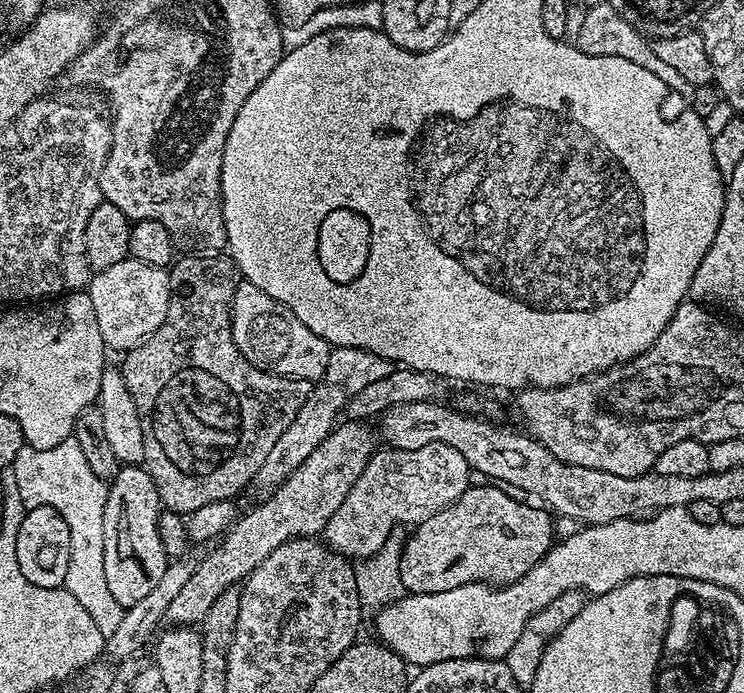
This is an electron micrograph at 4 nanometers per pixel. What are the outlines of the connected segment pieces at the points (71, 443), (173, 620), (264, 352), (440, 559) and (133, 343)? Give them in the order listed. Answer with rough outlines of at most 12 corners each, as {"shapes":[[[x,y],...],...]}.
{"shapes":[[[75,438],[12,463],[25,509],[70,530],[63,587],[105,638],[125,608],[106,582],[108,484]],[[349,419],[207,549],[164,620],[203,625],[282,542],[323,533],[376,451]],[[237,283],[234,346],[250,366],[322,378],[330,345],[282,302]],[[469,486],[403,541],[408,594],[513,584],[554,516]],[[129,258],[86,291],[105,349],[129,352],[162,326],[168,268]]]}

